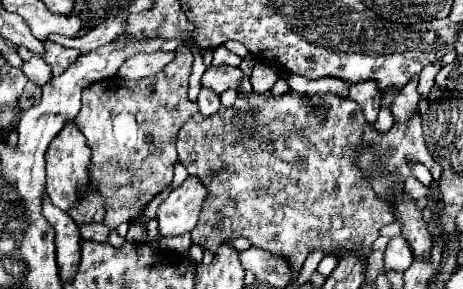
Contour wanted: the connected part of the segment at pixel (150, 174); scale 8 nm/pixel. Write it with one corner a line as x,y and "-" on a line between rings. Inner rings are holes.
180,45
176,49
176,57
158,73
138,79
126,81
110,77
106,81
96,81
82,93
82,109
74,123
84,133
88,147
92,149
92,165
90,165
90,187
96,187
106,197
106,219
104,225
108,229
116,229
122,221
136,219
142,209
166,187
172,183
172,167
178,157
176,153
176,135
180,127
198,113
198,105
188,99
188,77
192,73
192,53
188,47

